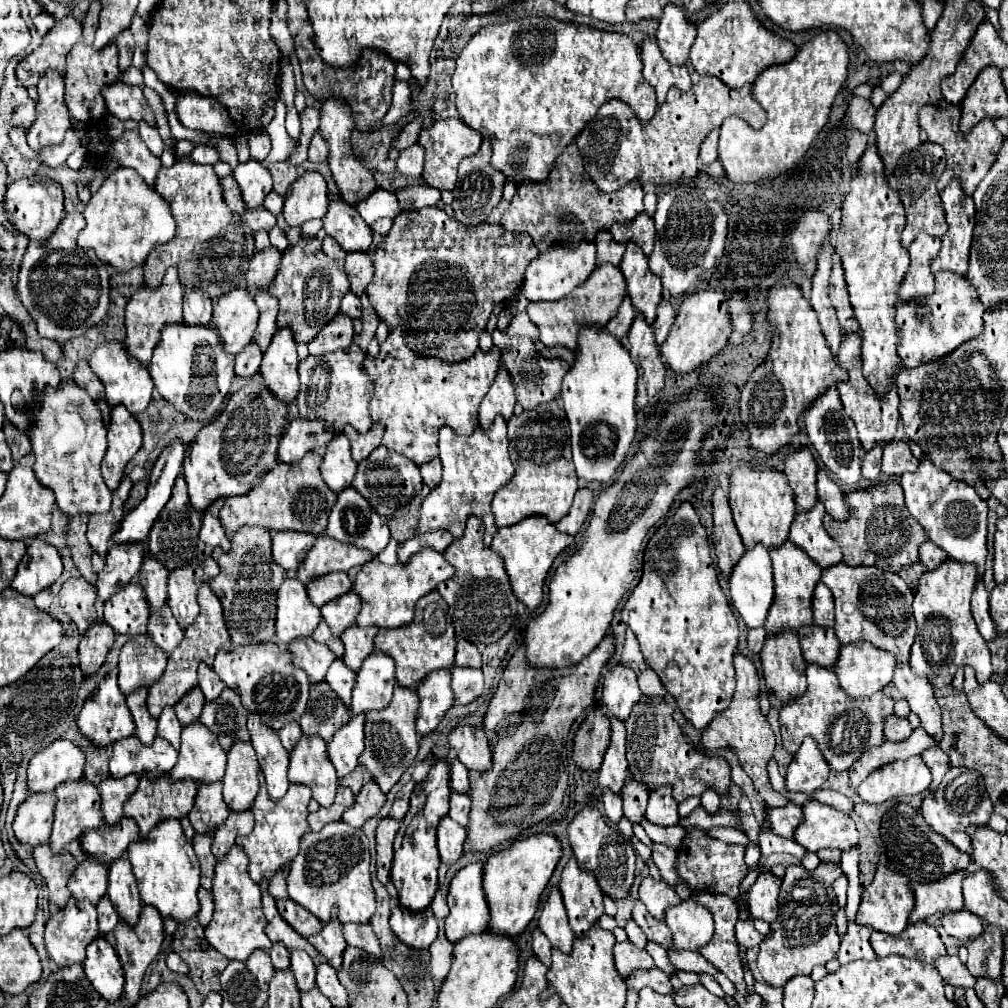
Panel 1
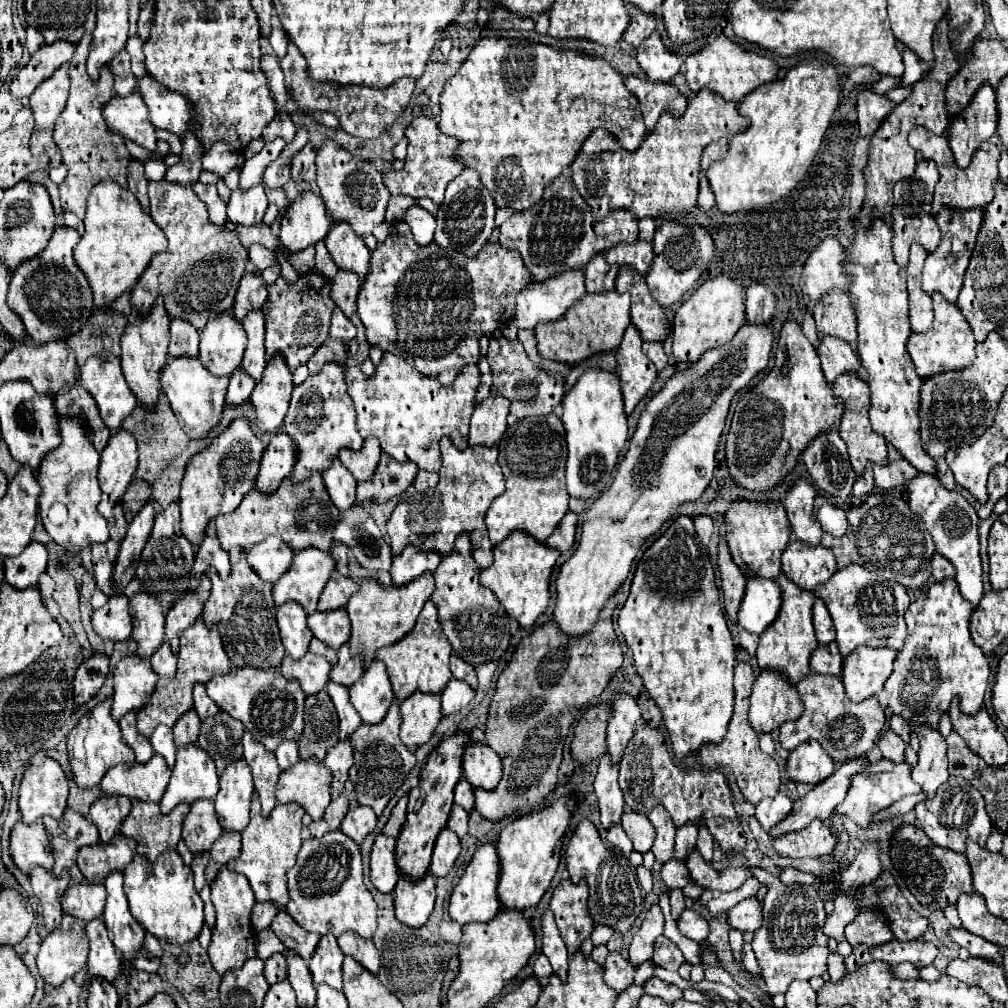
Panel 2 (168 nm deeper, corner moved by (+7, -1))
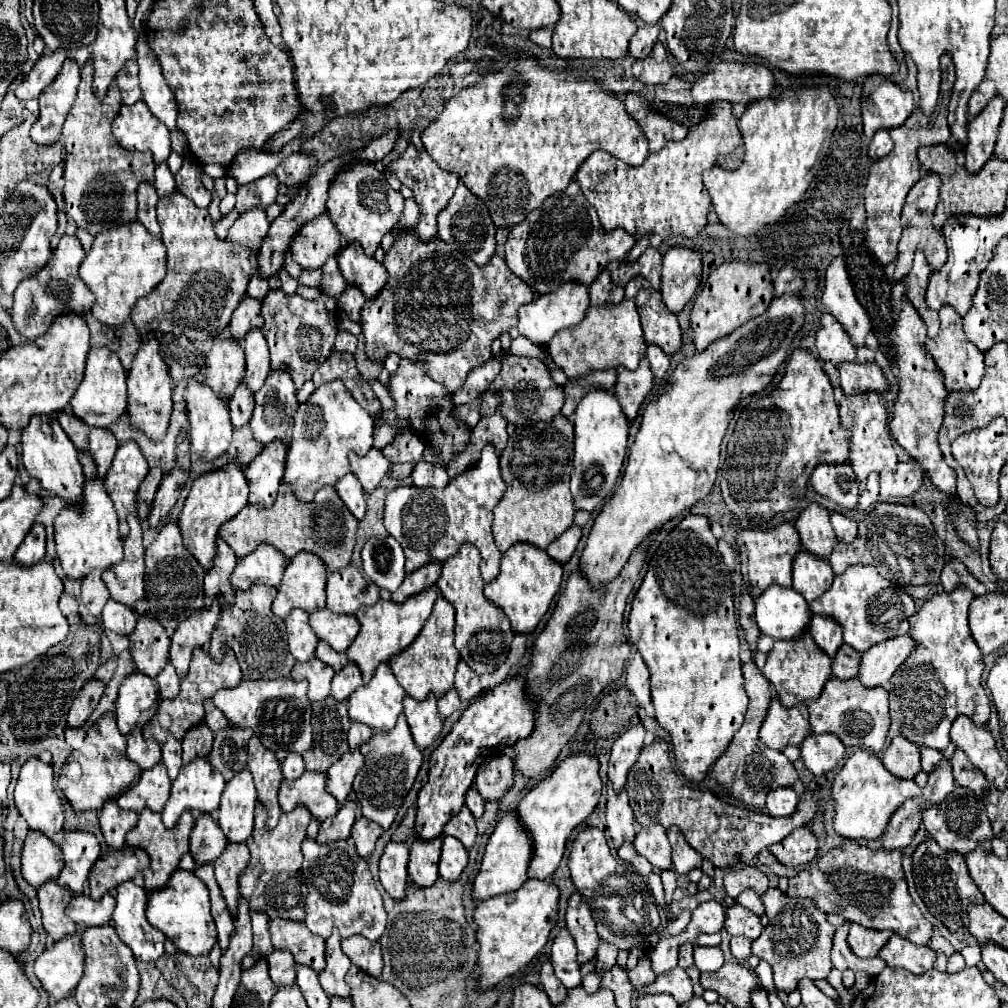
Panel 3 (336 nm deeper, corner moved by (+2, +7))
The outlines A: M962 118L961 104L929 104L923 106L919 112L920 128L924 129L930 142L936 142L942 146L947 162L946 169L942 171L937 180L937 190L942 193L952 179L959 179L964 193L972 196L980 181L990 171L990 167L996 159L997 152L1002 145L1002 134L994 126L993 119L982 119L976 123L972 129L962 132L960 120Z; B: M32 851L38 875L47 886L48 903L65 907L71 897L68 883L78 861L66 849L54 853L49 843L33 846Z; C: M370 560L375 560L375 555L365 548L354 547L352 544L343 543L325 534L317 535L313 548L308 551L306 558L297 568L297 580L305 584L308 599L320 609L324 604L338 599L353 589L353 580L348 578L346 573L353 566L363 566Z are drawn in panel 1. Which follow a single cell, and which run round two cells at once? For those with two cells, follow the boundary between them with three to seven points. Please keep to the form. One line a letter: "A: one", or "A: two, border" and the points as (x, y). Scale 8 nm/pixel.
A: one
B: one
C: two, border (346, 572), (340, 570), (328, 571), (313, 578), (305, 585)

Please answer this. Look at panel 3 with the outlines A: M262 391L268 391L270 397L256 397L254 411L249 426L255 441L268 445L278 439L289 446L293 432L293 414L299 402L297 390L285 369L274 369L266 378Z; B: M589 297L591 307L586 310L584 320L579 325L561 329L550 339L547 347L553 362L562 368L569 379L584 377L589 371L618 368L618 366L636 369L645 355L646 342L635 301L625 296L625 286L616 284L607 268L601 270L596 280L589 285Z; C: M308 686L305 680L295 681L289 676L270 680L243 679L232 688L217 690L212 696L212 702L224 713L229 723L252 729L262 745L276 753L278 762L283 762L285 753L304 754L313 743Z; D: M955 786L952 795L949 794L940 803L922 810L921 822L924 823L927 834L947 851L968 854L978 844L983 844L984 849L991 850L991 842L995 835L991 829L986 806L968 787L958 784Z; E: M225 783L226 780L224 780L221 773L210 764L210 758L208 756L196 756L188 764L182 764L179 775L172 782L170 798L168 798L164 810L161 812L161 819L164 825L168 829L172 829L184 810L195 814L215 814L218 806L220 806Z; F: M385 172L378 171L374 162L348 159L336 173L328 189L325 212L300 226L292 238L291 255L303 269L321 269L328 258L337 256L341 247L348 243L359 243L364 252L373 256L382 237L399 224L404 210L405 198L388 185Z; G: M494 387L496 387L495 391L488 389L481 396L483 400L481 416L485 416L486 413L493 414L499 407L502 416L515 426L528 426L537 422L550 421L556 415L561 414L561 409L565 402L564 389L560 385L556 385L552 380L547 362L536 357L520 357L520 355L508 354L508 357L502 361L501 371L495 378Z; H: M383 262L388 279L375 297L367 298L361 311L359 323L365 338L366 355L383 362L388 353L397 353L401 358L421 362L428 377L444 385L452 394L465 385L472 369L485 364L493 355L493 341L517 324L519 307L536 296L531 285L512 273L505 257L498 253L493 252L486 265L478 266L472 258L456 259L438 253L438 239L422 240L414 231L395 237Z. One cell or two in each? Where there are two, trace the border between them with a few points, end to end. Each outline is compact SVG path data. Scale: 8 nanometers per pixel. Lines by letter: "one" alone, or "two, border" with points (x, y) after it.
A: one
B: two, border (625, 296), (617, 303), (600, 303), (591, 306)
C: one
D: one
E: one
F: two, border (326, 210), (329, 219), (340, 233), (344, 244)
G: one
H: one

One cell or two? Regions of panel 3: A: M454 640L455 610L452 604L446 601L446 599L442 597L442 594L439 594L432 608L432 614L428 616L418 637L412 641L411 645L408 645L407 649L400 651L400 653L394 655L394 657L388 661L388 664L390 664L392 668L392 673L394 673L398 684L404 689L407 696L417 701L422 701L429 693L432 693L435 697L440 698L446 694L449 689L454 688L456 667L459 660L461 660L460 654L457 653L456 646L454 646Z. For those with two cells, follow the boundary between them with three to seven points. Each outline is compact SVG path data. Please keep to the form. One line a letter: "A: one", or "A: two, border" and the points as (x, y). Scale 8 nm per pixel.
A: one

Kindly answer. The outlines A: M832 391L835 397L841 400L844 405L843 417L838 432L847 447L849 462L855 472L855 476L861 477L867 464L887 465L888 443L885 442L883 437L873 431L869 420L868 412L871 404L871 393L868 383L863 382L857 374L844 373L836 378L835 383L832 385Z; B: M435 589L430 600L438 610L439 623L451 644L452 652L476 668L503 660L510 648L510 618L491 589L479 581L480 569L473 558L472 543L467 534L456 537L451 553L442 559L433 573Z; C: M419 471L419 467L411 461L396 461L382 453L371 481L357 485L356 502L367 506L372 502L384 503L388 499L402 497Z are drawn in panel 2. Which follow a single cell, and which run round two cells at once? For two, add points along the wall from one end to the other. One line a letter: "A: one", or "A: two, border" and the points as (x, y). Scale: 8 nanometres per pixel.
A: one
B: one
C: one

